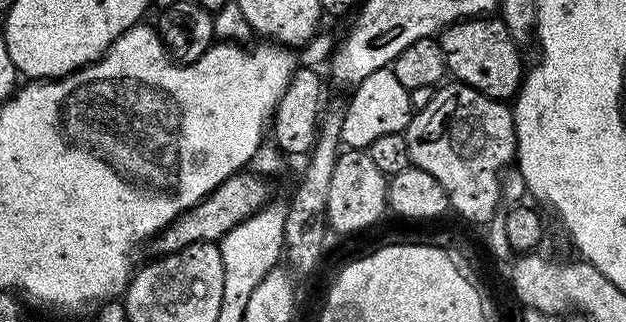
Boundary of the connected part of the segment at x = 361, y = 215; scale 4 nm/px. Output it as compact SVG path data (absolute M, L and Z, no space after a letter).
M366 149L341 150L330 176L330 187L326 196L324 218L327 226L340 235L352 235L372 227L388 211L389 176L378 169L378 164L370 158Z

